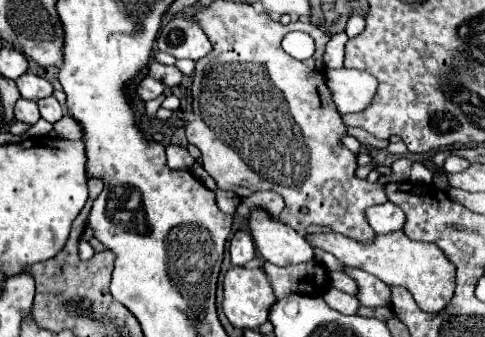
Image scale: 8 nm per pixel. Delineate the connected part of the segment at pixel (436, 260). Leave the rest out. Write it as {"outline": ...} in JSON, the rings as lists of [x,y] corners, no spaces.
{"outline":[[[396,230],[390,234],[380,234],[372,242],[356,242],[356,240],[352,240],[344,234],[338,234],[338,232],[306,234],[304,238],[312,248],[320,248],[324,252],[334,254],[346,266],[360,268],[360,270],[380,278],[388,286],[394,284],[394,286],[406,288],[424,312],[430,312],[430,314],[440,312],[454,296],[456,284],[454,284],[452,262],[448,262],[448,258],[440,252],[440,248],[436,248],[436,244],[414,242],[402,230]]]}

